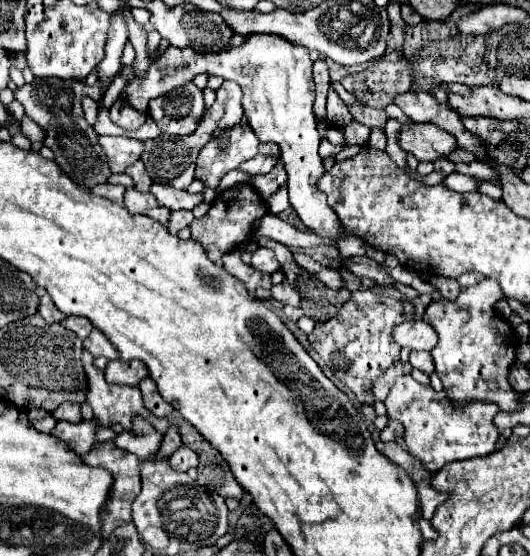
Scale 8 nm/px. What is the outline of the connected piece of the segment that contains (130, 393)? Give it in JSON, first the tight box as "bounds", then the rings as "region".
{"bounds":[82,350,168,432],"region":[[[88,350],[82,352],[82,364],[84,364],[84,370],[86,370],[86,378],[88,378],[88,392],[86,392],[86,404],[94,410],[94,418],[98,420],[100,426],[110,426],[112,422],[120,422],[124,426],[124,430],[130,430],[132,428],[132,414],[142,414],[146,416],[156,430],[160,432],[166,432],[168,428],[168,420],[166,418],[156,418],[152,416],[144,404],[142,404],[142,396],[140,396],[140,390],[134,386],[134,388],[128,388],[128,386],[116,386],[116,384],[108,384],[104,380],[104,370],[98,370],[94,364],[92,364],[92,356]]]}

